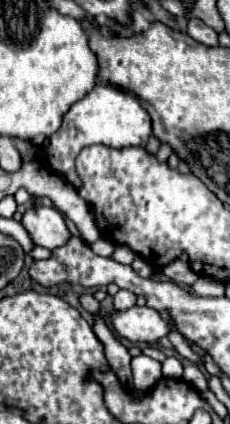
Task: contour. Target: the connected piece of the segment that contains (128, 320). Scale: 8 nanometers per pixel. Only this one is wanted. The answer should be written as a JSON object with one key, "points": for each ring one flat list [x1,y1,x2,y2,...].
{"points":[[131,307,111,315,113,329,133,343,155,343,171,331,171,325,151,307]]}

